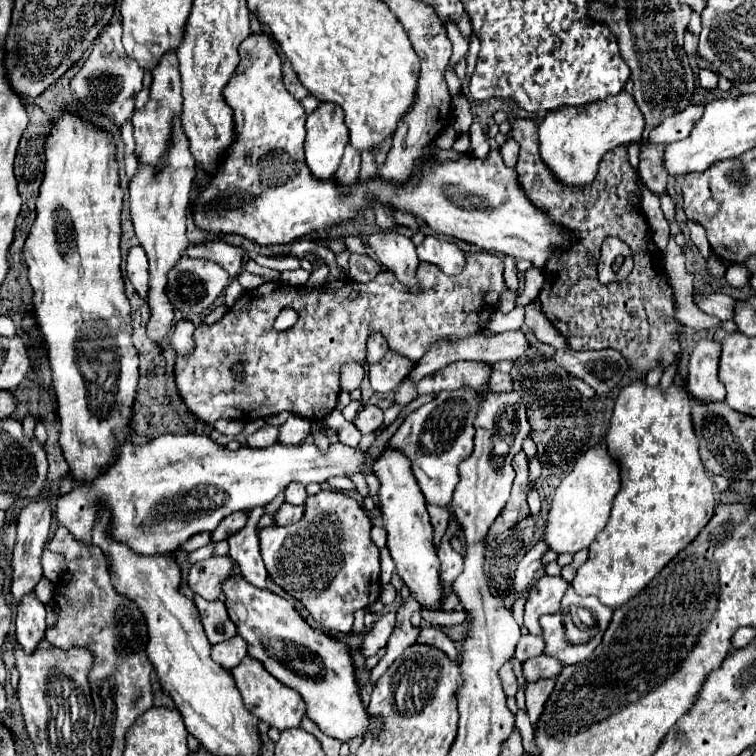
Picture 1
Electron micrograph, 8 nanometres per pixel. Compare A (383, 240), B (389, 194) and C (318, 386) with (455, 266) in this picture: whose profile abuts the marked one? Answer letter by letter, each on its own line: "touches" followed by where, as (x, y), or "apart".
A: touches (417, 254)
B: touches (444, 236)
C: touches (442, 269)

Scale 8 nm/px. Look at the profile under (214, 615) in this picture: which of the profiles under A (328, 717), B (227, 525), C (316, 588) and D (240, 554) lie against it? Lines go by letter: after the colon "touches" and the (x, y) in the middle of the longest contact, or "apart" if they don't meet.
A: touches (230, 618)
B: apart
C: apart
D: apart

